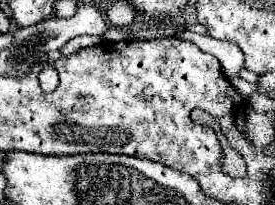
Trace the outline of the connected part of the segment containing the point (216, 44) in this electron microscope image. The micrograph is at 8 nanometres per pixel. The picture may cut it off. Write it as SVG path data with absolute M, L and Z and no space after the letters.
M183 31L179 33L179 39L191 41L191 43L195 43L201 51L215 55L215 57L219 59L221 69L223 69L223 73L225 73L227 77L237 77L239 71L243 69L245 57L243 57L241 49L239 49L235 43L219 41L219 39L213 39L213 37L209 37L209 35L199 35L199 33L193 33L193 31Z

